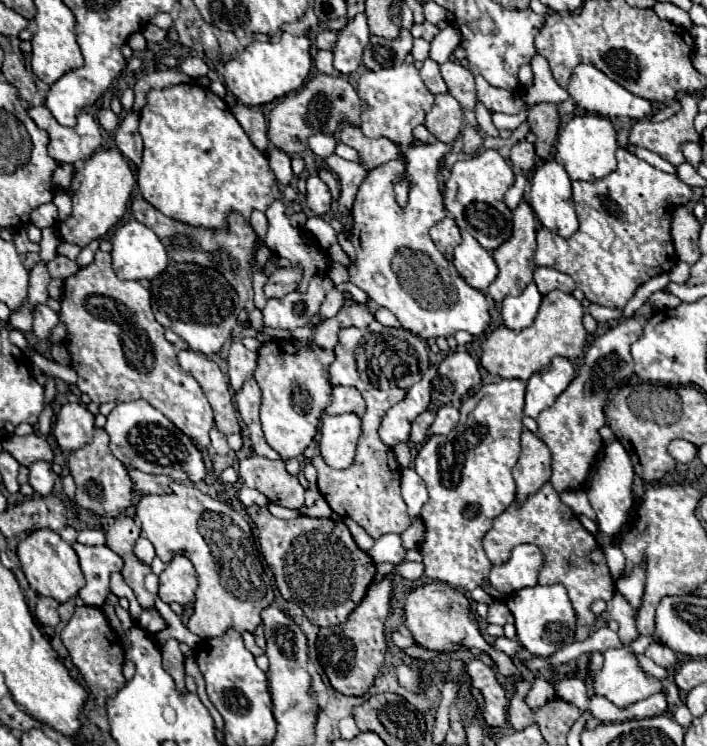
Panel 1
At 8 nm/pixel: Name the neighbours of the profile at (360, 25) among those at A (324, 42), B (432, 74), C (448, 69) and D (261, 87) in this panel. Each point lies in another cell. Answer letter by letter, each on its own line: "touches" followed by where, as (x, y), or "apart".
A: touches (336, 41)
B: apart
C: apart
D: apart

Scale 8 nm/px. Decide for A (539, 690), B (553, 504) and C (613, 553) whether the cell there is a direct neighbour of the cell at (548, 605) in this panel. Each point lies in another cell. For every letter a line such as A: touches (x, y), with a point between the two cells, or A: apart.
A: apart
B: touches (567, 595)
C: apart

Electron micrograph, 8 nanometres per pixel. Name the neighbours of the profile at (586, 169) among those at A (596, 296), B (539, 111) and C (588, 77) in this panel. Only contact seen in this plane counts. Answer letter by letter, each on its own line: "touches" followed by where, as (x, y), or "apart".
A: touches (604, 175)
B: touches (555, 142)
C: touches (599, 115)

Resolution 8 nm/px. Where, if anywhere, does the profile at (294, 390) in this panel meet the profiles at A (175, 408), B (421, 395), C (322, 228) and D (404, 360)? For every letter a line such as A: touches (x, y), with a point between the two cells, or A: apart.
A: apart
B: apart
C: apart
D: touches (328, 368)

